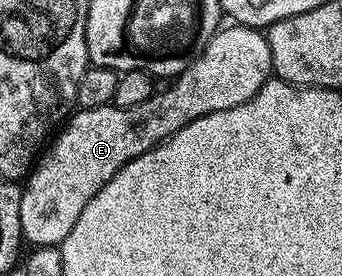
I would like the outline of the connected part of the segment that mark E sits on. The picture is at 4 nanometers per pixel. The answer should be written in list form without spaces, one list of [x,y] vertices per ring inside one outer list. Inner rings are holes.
[[[225,25],[209,38],[207,45],[197,54],[197,58],[191,61],[191,65],[187,65],[187,69],[183,69],[183,73],[166,86],[170,86],[166,91],[158,90],[147,101],[143,101],[143,105],[110,105],[74,110],[48,144],[49,152],[46,155],[44,152],[36,160],[21,187],[19,221],[24,242],[35,247],[57,247],[67,237],[67,233],[75,229],[75,221],[79,213],[83,213],[87,201],[91,201],[91,197],[95,197],[95,193],[99,193],[99,189],[103,189],[103,185],[107,185],[107,181],[111,181],[111,177],[115,177],[115,173],[119,173],[119,169],[123,169],[127,161],[147,153],[158,143],[164,143],[176,131],[207,113],[243,105],[248,99],[255,97],[259,89],[263,89],[263,85],[272,75],[273,62],[268,38],[255,27]]]

